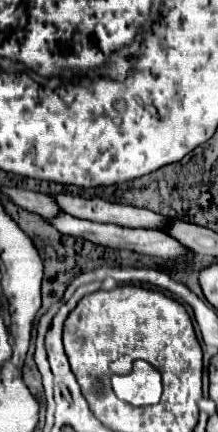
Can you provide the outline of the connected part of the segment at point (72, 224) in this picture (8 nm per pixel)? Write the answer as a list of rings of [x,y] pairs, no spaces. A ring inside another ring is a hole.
[[[59,214],[51,220],[47,220],[53,228],[57,228],[61,234],[69,234],[69,236],[77,236],[77,238],[85,238],[93,244],[101,244],[101,246],[109,246],[109,248],[127,248],[139,254],[149,254],[149,256],[161,256],[161,258],[179,258],[189,254],[187,248],[183,248],[177,240],[171,240],[171,236],[163,234],[161,230],[147,230],[147,228],[125,228],[125,226],[117,226],[117,224],[99,224],[99,222],[91,222],[91,220],[81,220],[69,214]]]

